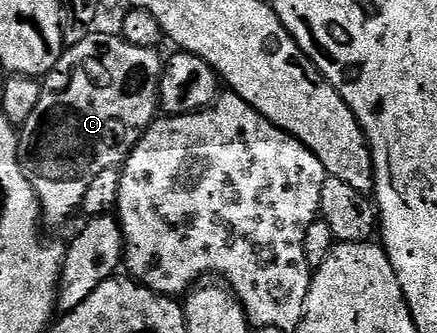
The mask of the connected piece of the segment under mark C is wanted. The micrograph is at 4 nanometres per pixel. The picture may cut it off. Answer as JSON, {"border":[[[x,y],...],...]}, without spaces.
{"border":[[[95,32],[78,40],[75,44],[70,45],[64,51],[62,58],[57,62],[57,66],[53,66],[53,70],[48,76],[42,77],[42,92],[40,101],[37,102],[36,109],[33,110],[28,120],[23,123],[19,132],[19,165],[25,174],[25,178],[29,182],[29,186],[35,192],[41,205],[41,220],[44,225],[59,224],[71,211],[78,209],[85,198],[86,190],[92,185],[94,178],[102,171],[109,170],[116,166],[122,165],[132,150],[137,146],[137,142],[142,138],[143,131],[157,119],[159,107],[159,83],[161,82],[161,74],[163,73],[164,57],[153,48],[142,48],[141,46],[133,46],[122,35],[115,34],[110,36],[107,32]]]}

